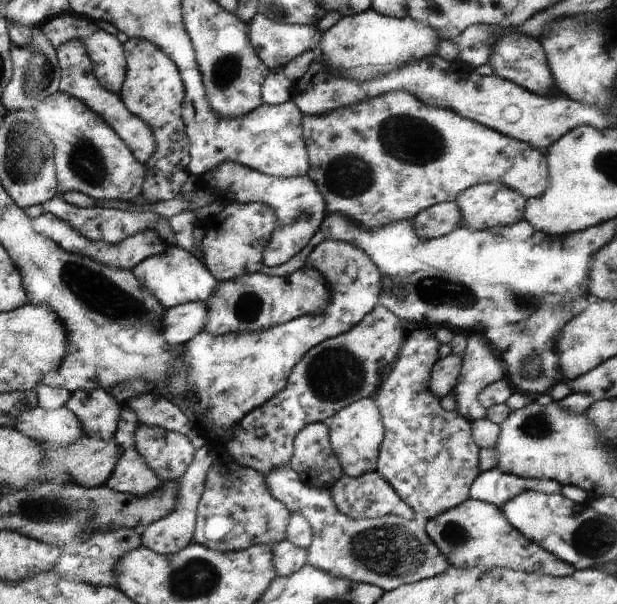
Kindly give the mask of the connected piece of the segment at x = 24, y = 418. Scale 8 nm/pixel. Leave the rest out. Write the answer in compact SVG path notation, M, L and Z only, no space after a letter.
M40 404L20 416L17 429L46 444L72 442L85 435L80 419L68 407L46 410Z

